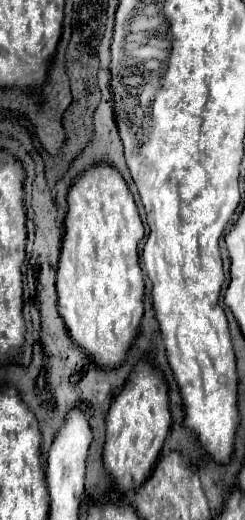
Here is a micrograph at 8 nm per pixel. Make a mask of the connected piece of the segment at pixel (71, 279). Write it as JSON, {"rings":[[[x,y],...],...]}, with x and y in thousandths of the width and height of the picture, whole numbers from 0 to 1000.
{"rings":[[[392,313],[367,329],[335,333],[286,360],[269,387],[278,406],[261,421],[261,456],[229,525],[237,598],[294,656],[335,667],[400,702],[465,710],[506,694],[588,602],[588,537],[563,510],[563,467],[588,452],[588,437],[547,394],[547,379],[531,375],[498,337],[441,313]]]}

